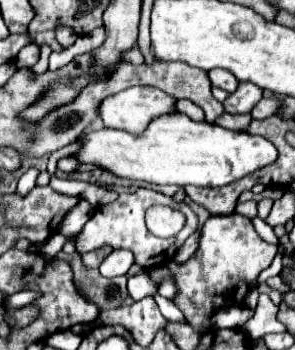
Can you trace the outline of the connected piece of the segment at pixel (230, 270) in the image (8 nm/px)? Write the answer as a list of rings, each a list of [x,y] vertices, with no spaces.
[[[210,216],[202,226],[202,242],[194,256],[186,264],[174,262],[168,268],[158,268],[156,286],[172,276],[176,284],[172,302],[182,310],[188,324],[198,334],[204,334],[208,332],[210,316],[214,312],[244,304],[248,292],[258,288],[258,274],[270,266],[276,252],[278,246],[264,242],[246,216]]]

